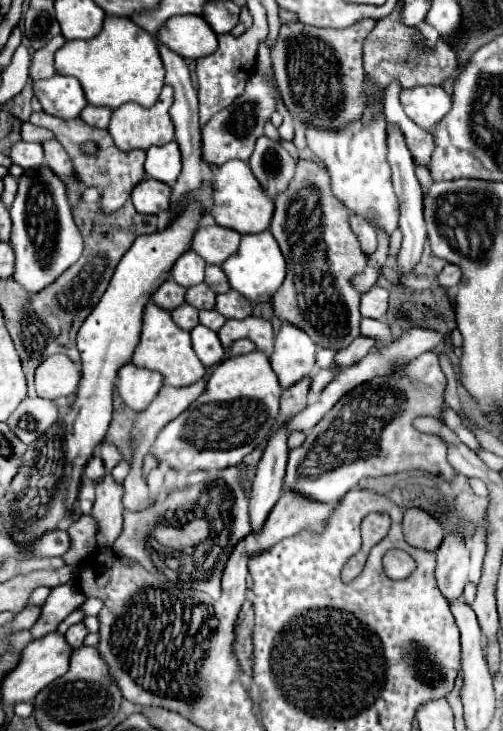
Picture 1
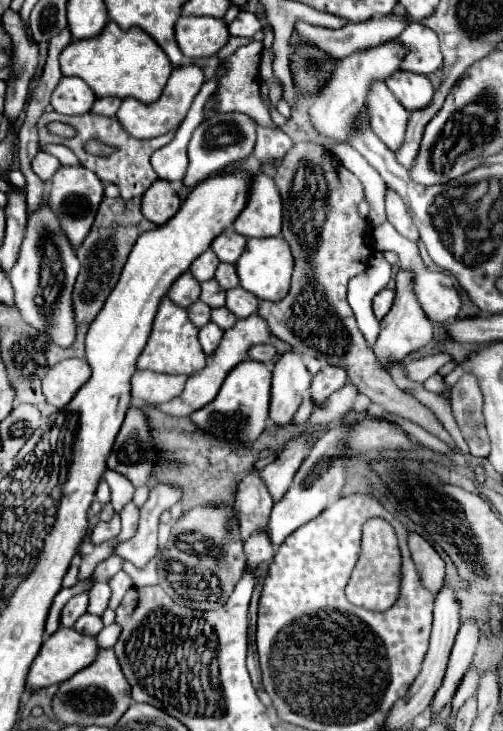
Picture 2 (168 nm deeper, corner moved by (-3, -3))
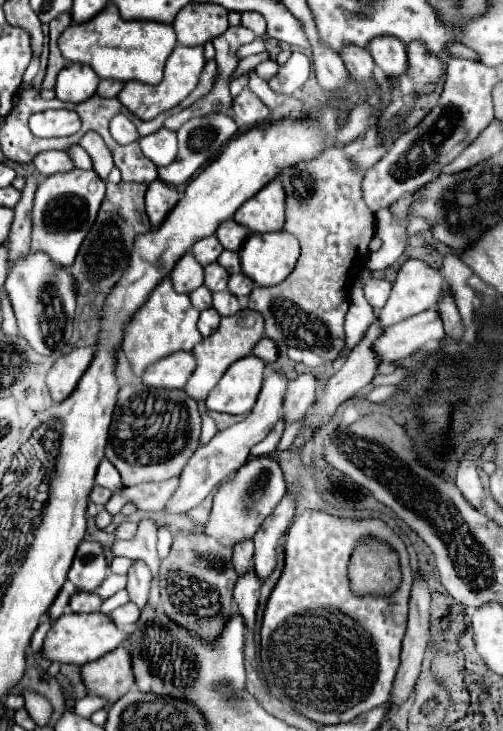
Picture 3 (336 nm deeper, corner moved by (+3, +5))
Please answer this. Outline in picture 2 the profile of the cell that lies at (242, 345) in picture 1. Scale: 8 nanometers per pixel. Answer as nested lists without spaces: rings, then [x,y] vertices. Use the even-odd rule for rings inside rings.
[[[261,344],[261,346],[251,346],[249,348],[249,358],[257,360],[257,362],[271,362],[275,358],[275,348],[271,344]]]

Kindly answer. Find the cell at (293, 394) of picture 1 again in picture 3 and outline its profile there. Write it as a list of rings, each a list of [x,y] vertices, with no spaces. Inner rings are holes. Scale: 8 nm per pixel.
[[[245,540],[243,544],[233,548],[233,566],[235,566],[235,572],[239,576],[249,570],[251,556],[253,556],[253,542],[251,540]]]

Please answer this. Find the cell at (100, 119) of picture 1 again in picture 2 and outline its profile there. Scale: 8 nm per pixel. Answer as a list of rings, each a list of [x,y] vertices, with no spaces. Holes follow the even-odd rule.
[[[95,100],[93,104],[93,114],[99,114],[99,116],[107,116],[107,118],[113,118],[117,114],[121,106],[121,100]]]

